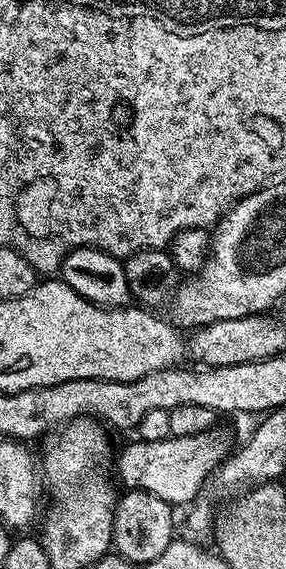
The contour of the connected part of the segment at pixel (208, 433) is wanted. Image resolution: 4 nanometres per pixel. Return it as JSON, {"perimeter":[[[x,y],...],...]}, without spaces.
{"perimeter":[[[213,427],[198,435],[182,435],[167,437],[157,441],[141,441],[133,439],[120,454],[115,454],[116,473],[120,476],[119,484],[125,490],[141,489],[150,495],[158,495],[168,505],[173,507],[188,507],[201,496],[204,484],[209,484],[210,478],[221,463],[233,452],[234,445],[228,442],[224,433]]]}

